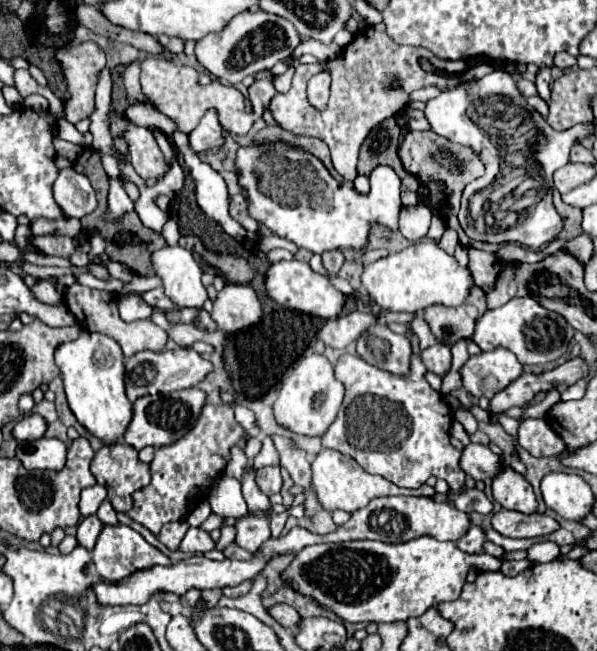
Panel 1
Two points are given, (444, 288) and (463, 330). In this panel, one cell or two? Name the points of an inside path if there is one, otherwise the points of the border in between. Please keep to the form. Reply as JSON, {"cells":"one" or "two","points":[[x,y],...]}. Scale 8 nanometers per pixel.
{"cells":"two","points":[[421,314],[425,308],[436,305],[461,306],[461,304],[465,303],[465,300],[468,300],[469,294],[471,294],[476,285]]}

